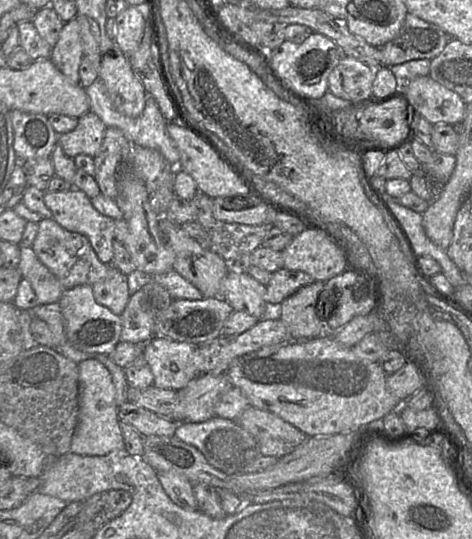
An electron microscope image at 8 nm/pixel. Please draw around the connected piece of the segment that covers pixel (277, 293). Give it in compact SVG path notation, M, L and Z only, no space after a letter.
M279 269L272 273L271 279L266 285L265 301L272 310L275 310L283 300L314 281L312 276L303 271Z

